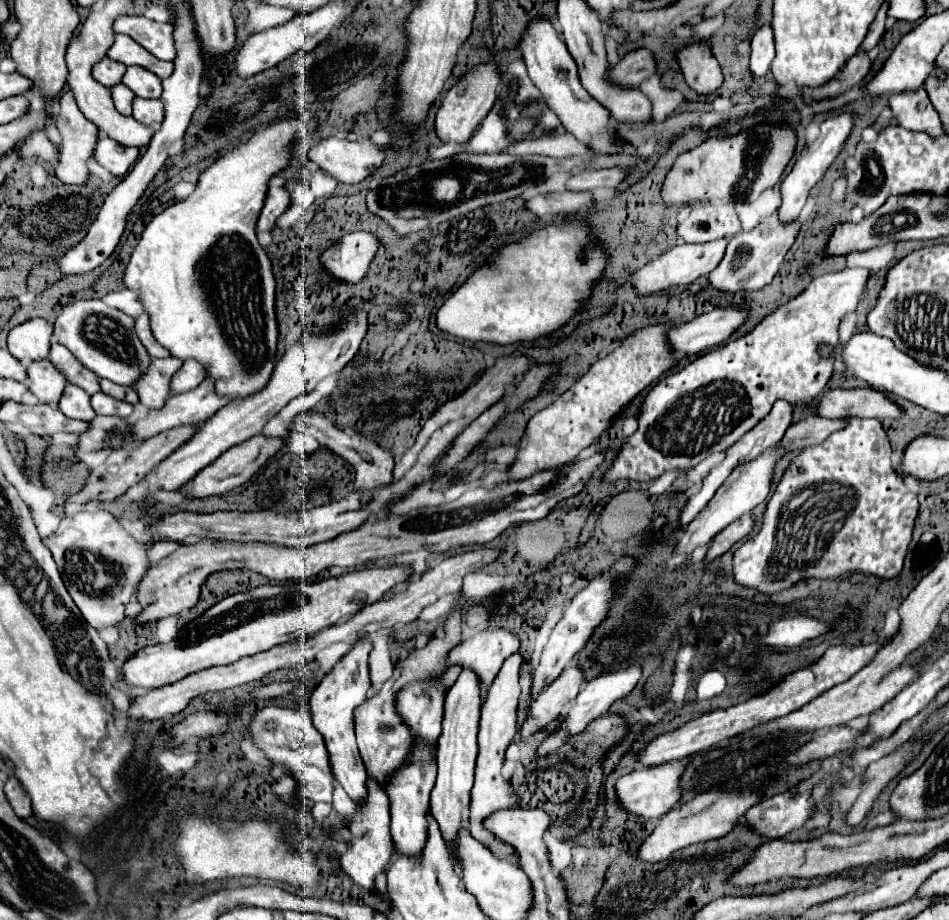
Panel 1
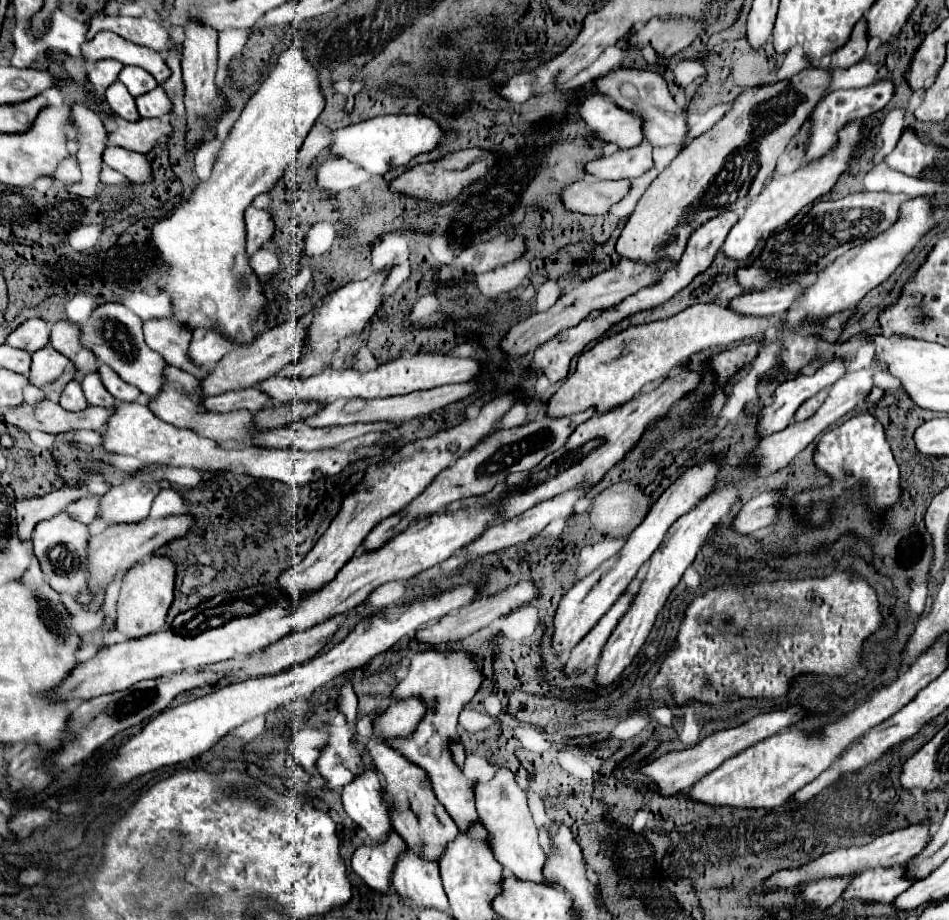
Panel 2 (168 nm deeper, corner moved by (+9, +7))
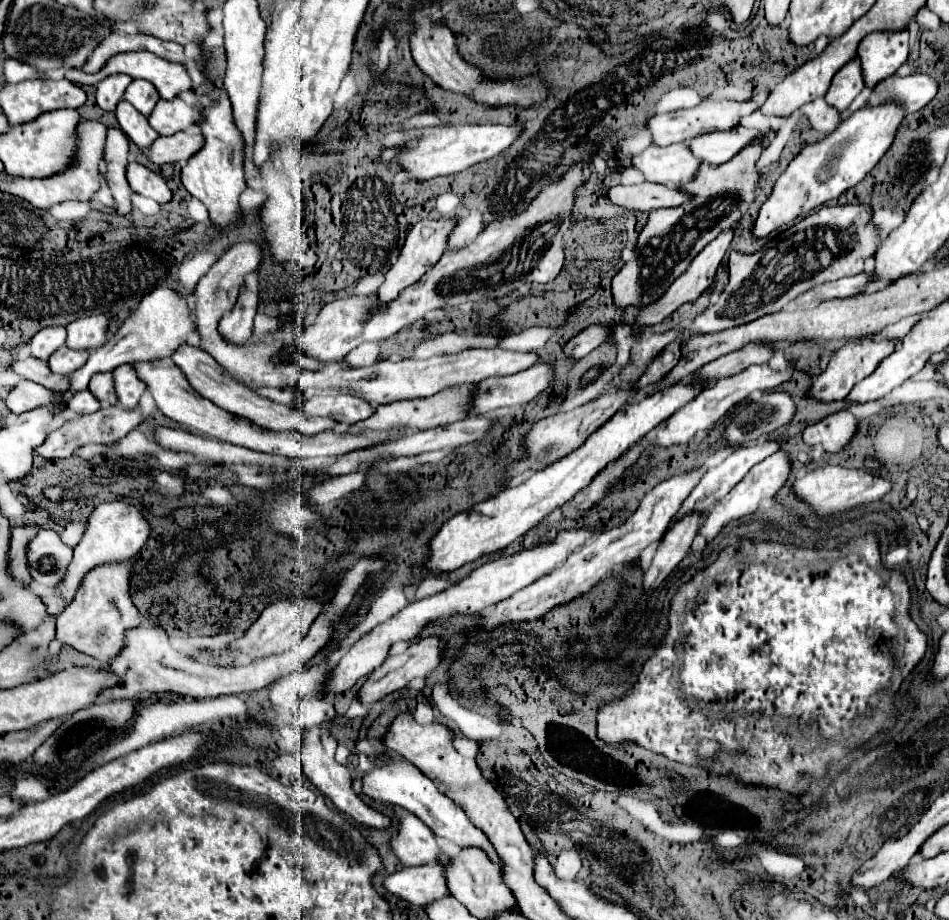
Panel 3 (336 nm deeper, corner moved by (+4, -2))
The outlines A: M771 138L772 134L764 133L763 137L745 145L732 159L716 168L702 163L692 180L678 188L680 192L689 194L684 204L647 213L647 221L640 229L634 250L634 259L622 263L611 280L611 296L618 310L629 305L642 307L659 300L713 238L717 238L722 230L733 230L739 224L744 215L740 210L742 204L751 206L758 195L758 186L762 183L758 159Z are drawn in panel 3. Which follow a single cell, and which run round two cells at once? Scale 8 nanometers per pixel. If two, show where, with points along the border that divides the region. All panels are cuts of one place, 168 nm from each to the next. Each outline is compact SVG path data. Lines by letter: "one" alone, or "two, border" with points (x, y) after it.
A: one

